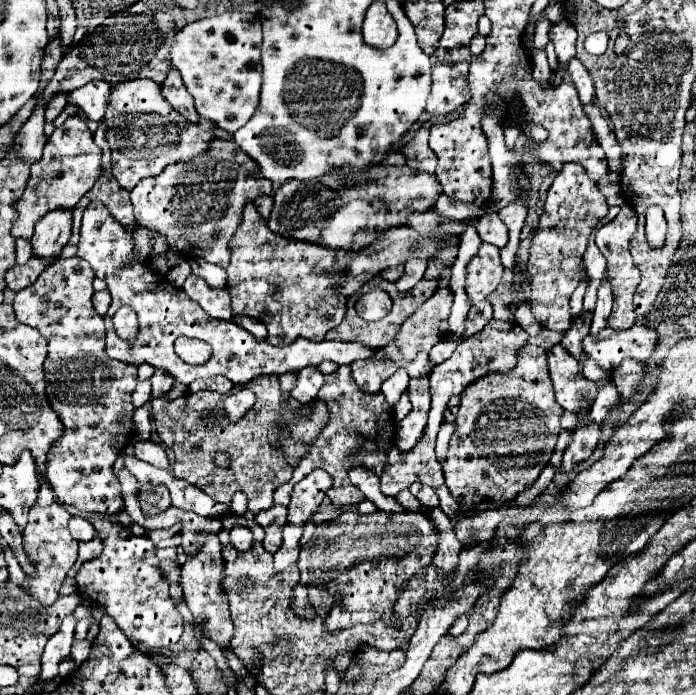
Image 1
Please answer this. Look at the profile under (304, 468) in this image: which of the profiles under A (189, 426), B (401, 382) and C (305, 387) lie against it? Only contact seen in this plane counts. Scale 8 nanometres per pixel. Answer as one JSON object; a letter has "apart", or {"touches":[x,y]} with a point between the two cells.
{"A":{"touches":[327,419]},"B":{"touches":[386,400]},"C":{"touches":[319,387]}}

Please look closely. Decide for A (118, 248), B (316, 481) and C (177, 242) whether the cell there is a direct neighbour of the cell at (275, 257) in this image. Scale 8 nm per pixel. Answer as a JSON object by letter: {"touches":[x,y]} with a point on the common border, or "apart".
{"A":{"touches":[293,342]},"B":"apart","C":{"touches":[235,233]}}

